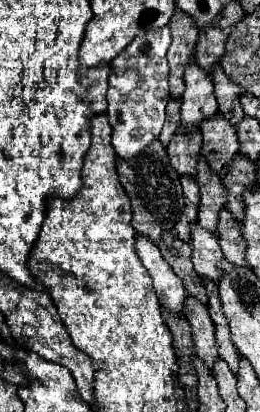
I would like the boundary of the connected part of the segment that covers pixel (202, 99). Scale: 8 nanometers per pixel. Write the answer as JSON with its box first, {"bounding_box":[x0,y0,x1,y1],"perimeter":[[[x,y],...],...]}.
{"bounding_box":[180,59,218,125],"perimeter":[[[194,59],[186,67],[184,83],[186,83],[186,89],[182,93],[182,107],[180,107],[182,121],[200,125],[202,119],[216,115],[218,105],[214,97],[212,79],[206,71],[202,71],[202,67],[198,67]]]}

